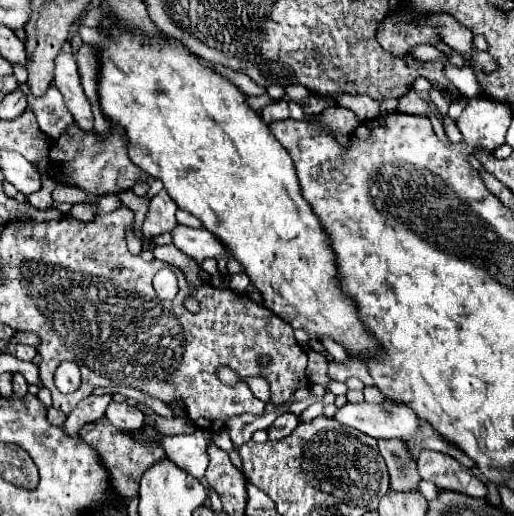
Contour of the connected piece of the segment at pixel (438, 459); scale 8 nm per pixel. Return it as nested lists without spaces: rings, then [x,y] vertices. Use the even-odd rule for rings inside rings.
[[[421,451],[417,457],[417,467],[421,477],[435,483],[439,489],[467,493],[469,497],[485,497],[487,493],[487,485],[447,453]]]

